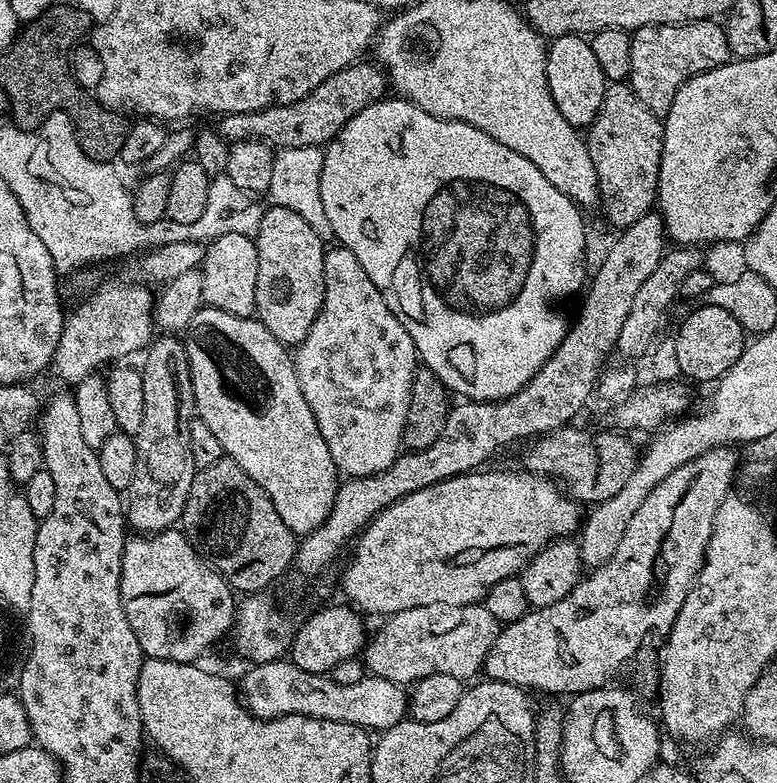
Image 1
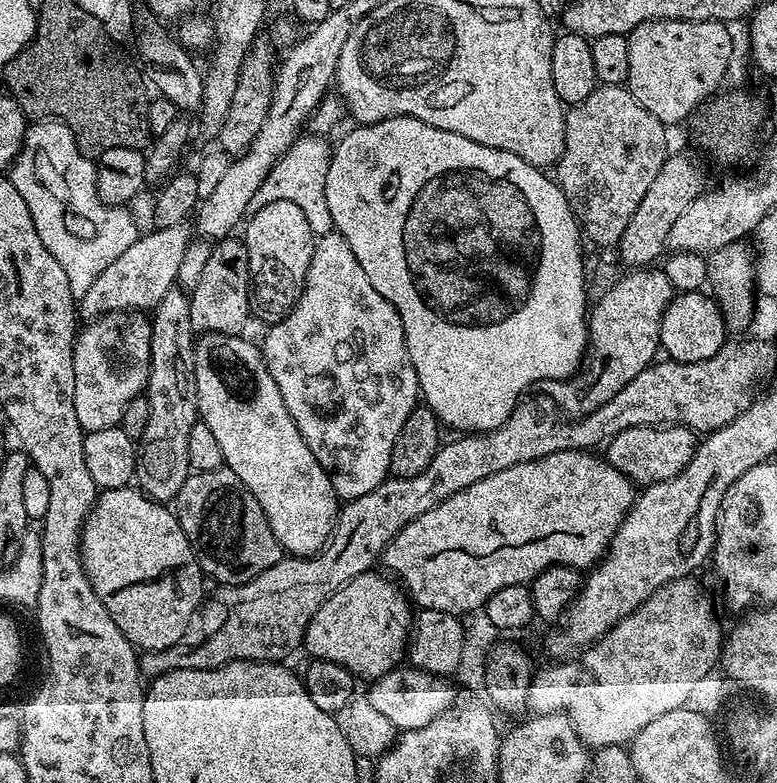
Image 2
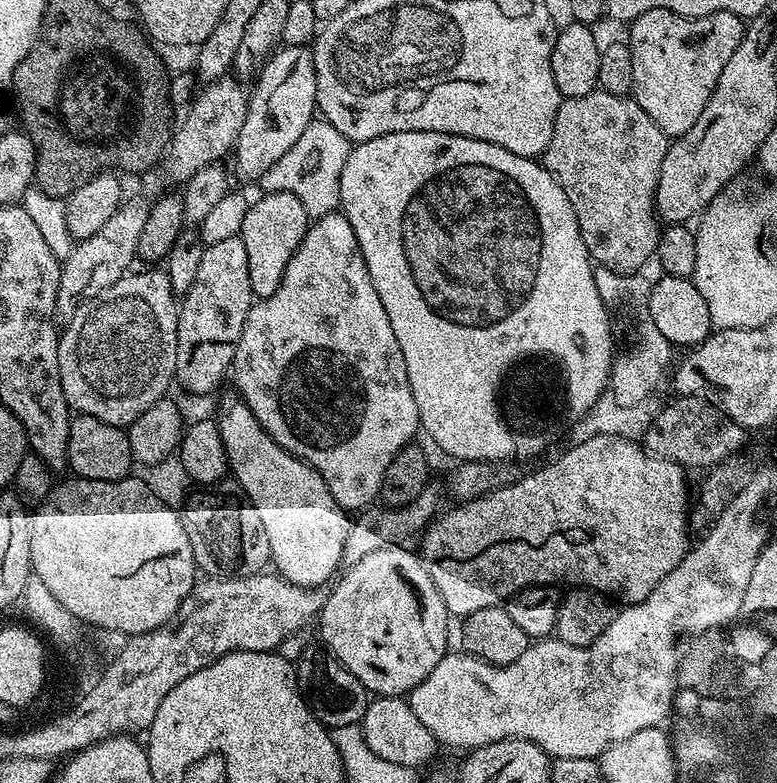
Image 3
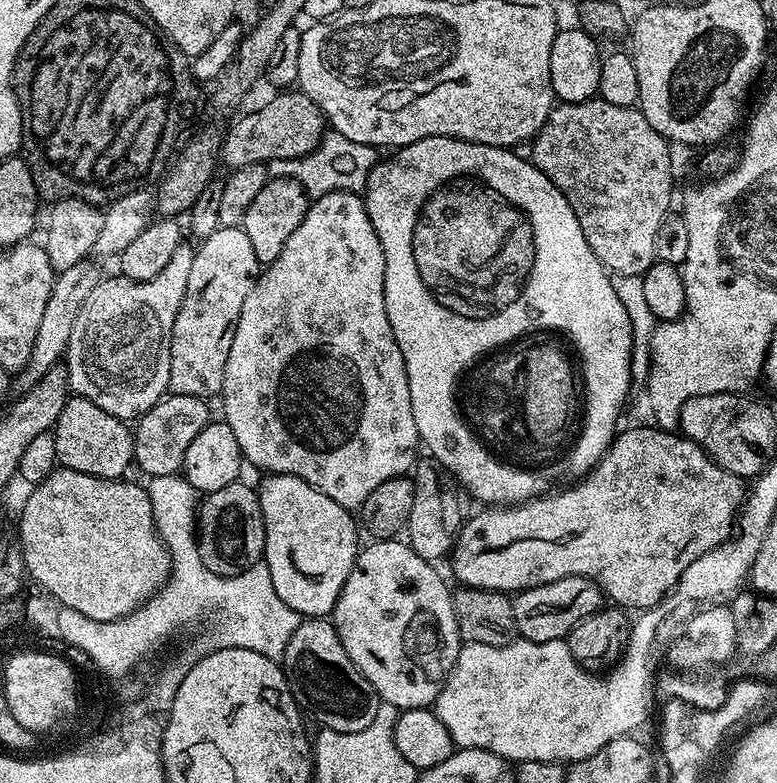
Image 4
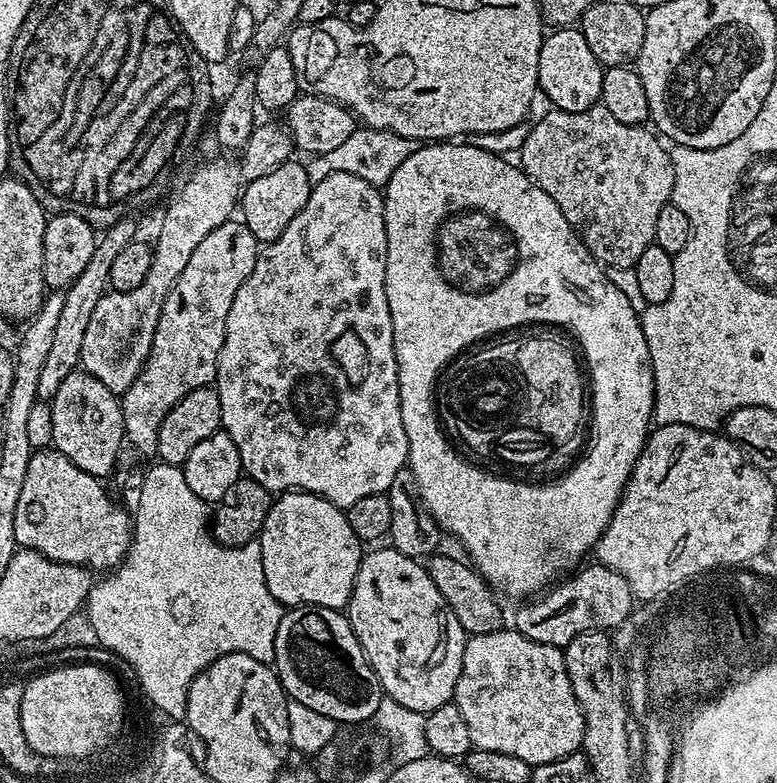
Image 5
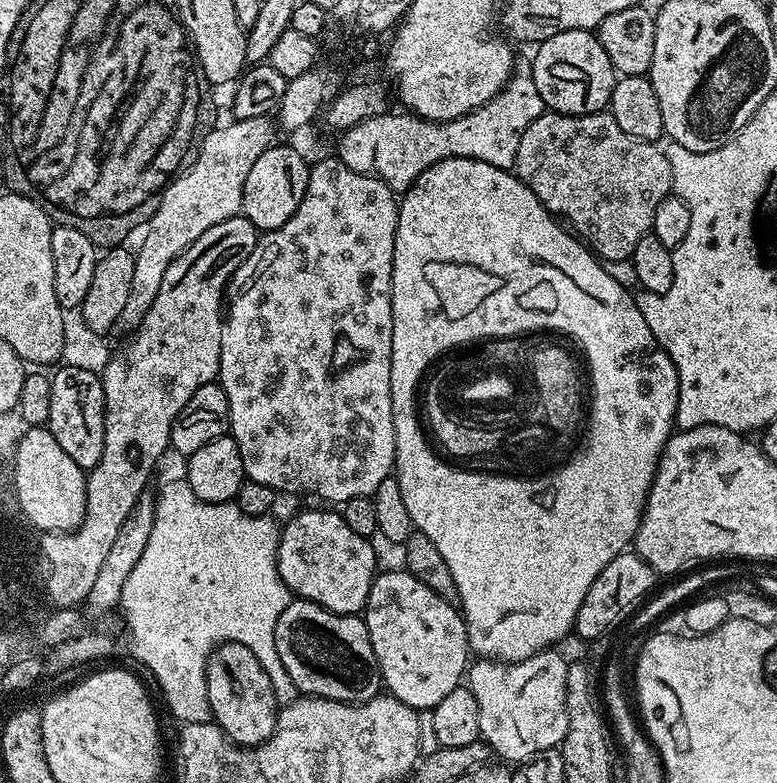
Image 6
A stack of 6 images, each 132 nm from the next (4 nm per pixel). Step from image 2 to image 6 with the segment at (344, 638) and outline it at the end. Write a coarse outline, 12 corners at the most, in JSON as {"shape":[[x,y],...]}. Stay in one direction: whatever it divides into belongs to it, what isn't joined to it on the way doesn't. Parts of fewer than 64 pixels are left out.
{"shape":[[406,570],[362,619],[383,687],[431,710],[461,687],[468,628]]}

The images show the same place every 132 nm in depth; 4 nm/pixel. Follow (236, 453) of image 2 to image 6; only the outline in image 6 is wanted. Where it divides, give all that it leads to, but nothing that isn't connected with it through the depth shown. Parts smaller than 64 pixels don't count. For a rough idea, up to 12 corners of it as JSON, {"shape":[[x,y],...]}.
{"shape":[[339,511],[280,528],[278,574],[293,597],[363,613],[373,541]]}

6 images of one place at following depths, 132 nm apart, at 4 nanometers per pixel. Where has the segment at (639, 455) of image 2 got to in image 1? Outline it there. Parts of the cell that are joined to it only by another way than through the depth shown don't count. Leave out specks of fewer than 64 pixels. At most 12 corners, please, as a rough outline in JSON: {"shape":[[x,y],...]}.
{"shape":[[555,428],[523,471],[554,474],[584,506],[626,486],[638,463],[624,434]]}

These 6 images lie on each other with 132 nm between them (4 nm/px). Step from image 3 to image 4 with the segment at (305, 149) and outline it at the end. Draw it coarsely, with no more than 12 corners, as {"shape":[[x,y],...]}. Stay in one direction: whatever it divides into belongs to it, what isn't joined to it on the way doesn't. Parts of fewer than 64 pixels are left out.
{"shape":[[329,131],[310,154],[271,161],[315,198],[359,193],[377,149]]}

